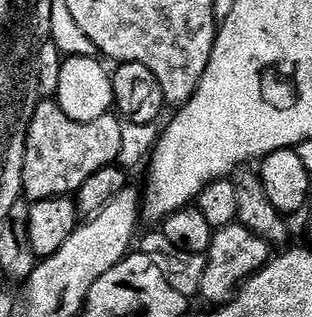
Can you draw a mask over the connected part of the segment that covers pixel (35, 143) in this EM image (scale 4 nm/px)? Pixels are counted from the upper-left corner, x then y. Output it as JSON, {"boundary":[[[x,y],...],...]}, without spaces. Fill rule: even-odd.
{"boundary":[[[41,99],[28,126],[23,195],[32,202],[55,196],[71,197],[90,174],[98,174],[98,170],[111,168],[119,161],[123,129],[119,115],[109,114],[94,122],[74,122],[74,118],[66,118],[55,99]]]}

